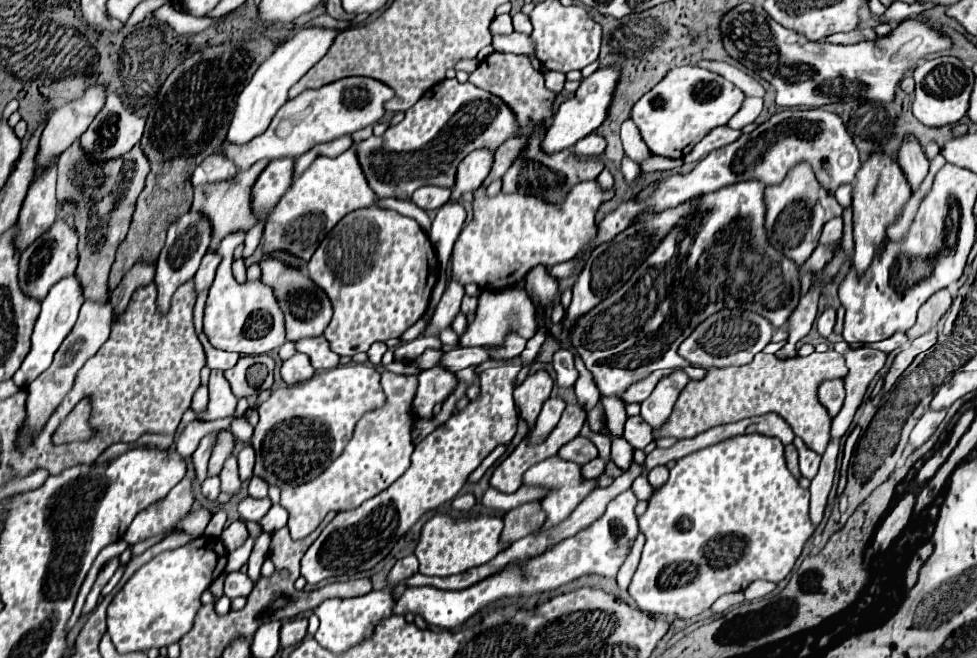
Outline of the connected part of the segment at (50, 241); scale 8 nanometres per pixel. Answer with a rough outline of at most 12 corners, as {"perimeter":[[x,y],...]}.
{"perimeter":[[57,218],[23,250],[19,284],[43,300],[75,272],[77,232]]}

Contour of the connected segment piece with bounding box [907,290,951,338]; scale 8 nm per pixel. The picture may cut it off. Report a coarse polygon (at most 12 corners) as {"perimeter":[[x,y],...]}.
{"perimeter":[[949,290],[921,306],[909,338],[929,332],[951,306]]}

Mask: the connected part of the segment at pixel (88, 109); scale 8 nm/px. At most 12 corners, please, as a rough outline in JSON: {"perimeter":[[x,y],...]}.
{"perimeter":[[107,84],[57,108],[41,136],[37,168],[57,158],[93,122]]}

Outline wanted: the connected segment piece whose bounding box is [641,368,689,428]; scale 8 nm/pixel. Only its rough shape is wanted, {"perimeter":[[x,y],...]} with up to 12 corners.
{"perimeter":[[681,368],[641,404],[641,418],[661,428],[689,378]]}

